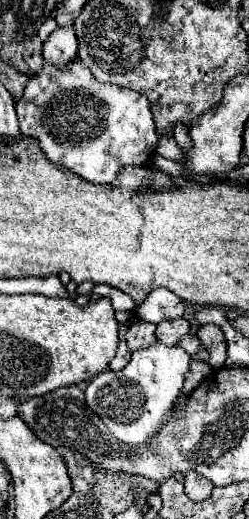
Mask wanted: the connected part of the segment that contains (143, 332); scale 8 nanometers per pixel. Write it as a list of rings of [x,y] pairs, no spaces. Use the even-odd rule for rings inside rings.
[[[138,319],[136,323],[132,323],[132,325],[128,327],[128,331],[126,331],[126,343],[128,343],[128,349],[130,349],[132,353],[138,351],[138,349],[146,349],[146,347],[150,347],[150,345],[156,345],[156,343],[158,343],[156,325]]]

